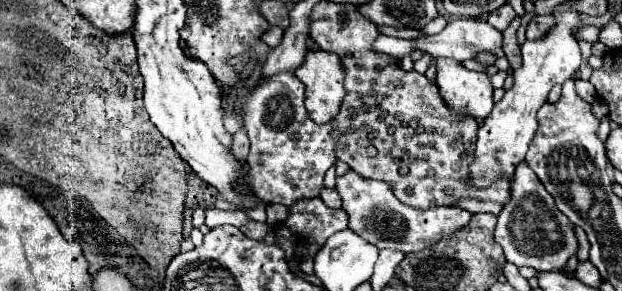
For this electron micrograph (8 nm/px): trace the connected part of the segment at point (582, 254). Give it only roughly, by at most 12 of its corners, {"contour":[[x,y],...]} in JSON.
{"contour":[[579,226],[573,232],[579,240],[577,258],[589,260],[589,240]]}

